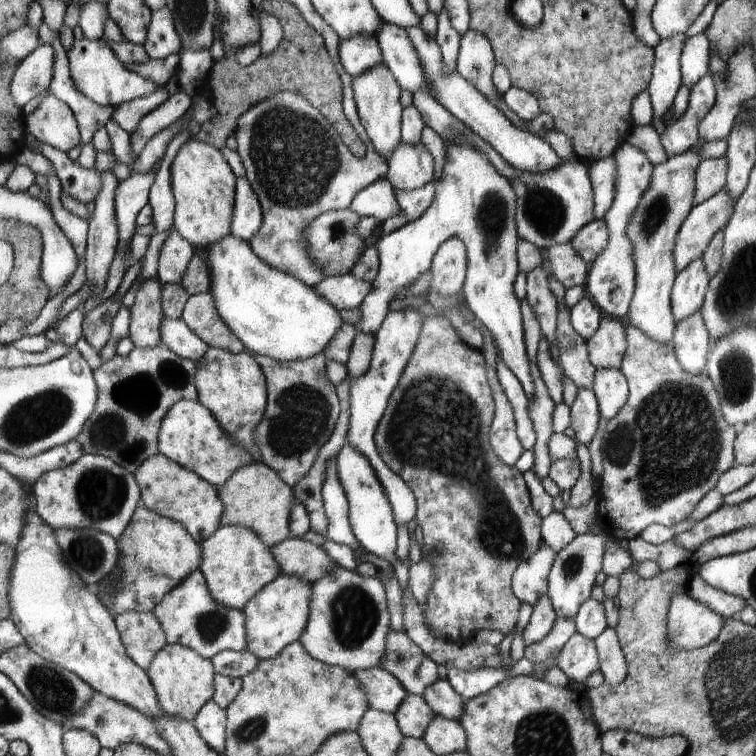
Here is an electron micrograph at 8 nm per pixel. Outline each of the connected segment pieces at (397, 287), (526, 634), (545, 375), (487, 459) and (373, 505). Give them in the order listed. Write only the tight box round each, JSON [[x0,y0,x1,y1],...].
[[353,142,534,400],[522,595,557,647],[536,337,564,404],[374,316,544,644],[336,438,409,590]]

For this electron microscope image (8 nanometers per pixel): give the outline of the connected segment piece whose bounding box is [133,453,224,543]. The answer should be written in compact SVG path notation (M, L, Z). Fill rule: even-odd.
M159 453L150 456L133 476L141 493L142 506L184 526L196 542L204 542L222 526L224 504L218 496L218 490L170 458Z

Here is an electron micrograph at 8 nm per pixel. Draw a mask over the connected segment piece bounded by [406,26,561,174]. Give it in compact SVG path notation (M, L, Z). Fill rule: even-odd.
M419 27L406 28L406 33L412 46L416 48L416 54L424 66L424 76L428 78L430 84L429 94L440 102L450 114L458 118L469 130L483 139L489 146L492 146L504 161L515 170L524 170L532 174L540 174L546 170L552 170L556 164L560 164L560 158L552 150L548 142L529 131L515 128L501 113L498 108L494 108L470 82L464 82L464 78L458 72L446 72L442 66L442 56L436 40L428 38Z

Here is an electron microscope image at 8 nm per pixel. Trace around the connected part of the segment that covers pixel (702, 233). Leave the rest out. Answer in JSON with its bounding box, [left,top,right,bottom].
[672,189,734,274]

